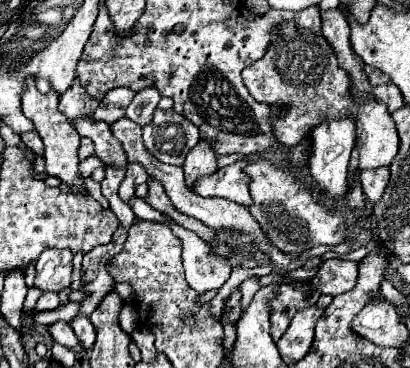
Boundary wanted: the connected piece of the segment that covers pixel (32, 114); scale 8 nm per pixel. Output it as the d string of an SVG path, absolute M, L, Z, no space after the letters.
M24 80L26 88L22 92L22 112L26 118L34 122L36 132L44 140L44 158L46 158L46 172L50 176L58 176L62 182L66 182L72 192L84 192L82 188L82 178L78 178L78 146L80 146L80 136L74 132L70 120L58 110L58 92L48 92L42 94L38 92L36 84L32 80Z

